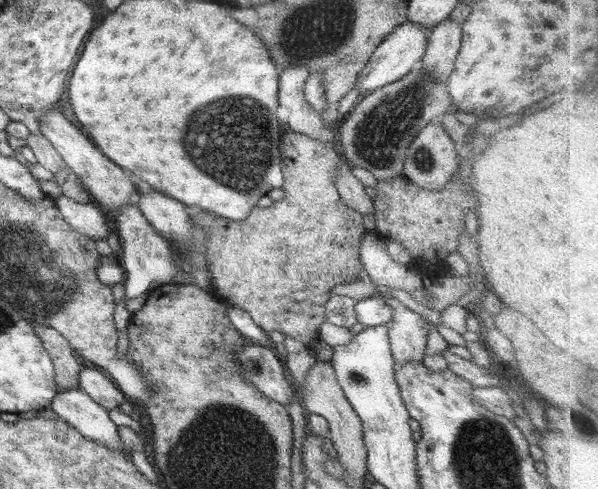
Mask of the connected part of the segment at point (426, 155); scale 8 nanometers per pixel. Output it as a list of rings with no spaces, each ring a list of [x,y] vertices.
[[[433,121],[423,127],[412,140],[403,163],[403,175],[420,189],[434,191],[446,187],[452,173],[456,173],[456,149],[451,135],[439,124]]]

